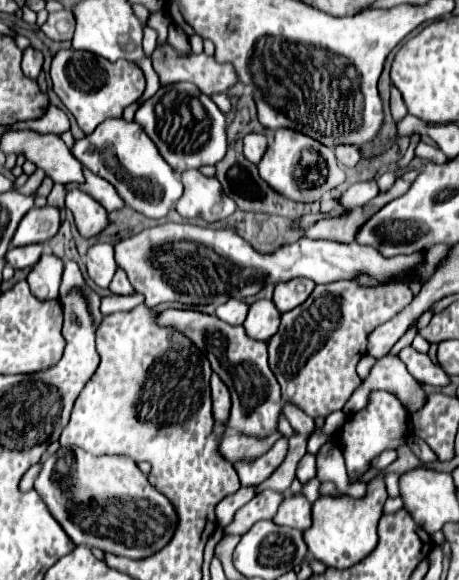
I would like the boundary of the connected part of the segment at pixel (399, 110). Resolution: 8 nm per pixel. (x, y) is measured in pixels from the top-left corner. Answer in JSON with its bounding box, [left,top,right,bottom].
[390,86,408,122]

